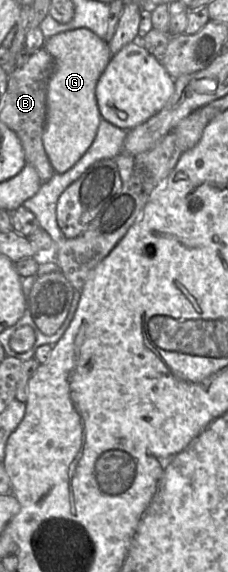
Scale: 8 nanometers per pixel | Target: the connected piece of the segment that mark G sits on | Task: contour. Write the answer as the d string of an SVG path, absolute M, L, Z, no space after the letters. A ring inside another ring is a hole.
M85 28L54 35L45 40L43 48L54 59L54 71L47 90L43 145L55 172L64 173L80 160L96 137L102 120L96 100L96 85L111 59L111 52L103 39Z

